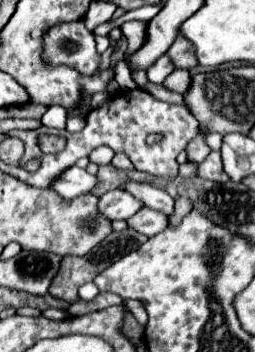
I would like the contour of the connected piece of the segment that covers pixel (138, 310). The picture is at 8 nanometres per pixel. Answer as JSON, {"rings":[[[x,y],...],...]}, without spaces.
{"rings":[[[125,301],[125,305],[127,305],[129,311],[133,313],[133,317],[135,317],[141,325],[145,325],[145,321],[147,321],[147,311],[145,311],[145,307],[143,307],[139,301]]]}

